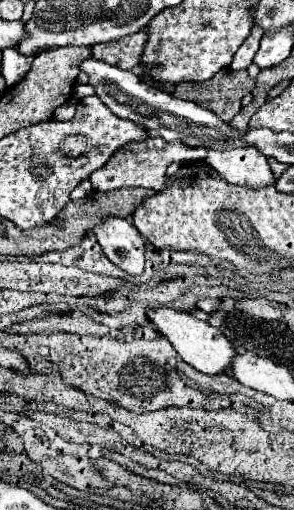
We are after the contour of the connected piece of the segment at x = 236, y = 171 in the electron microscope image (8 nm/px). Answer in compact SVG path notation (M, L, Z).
M233 148L233 150L209 150L205 162L215 168L229 184L241 184L249 188L261 188L273 182L273 172L267 158L257 148Z

